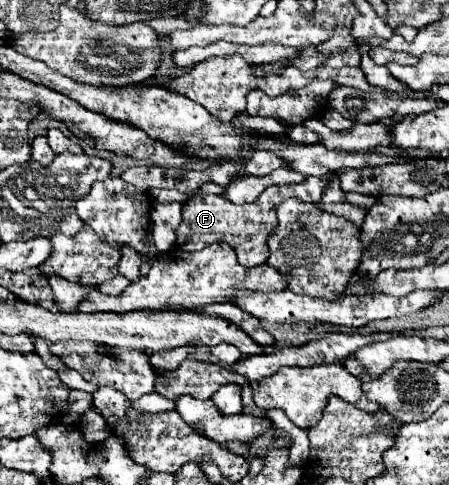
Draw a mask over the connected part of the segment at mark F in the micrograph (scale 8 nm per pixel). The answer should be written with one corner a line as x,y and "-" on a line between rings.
307,178
301,184
271,186
255,202
243,204
243,206
235,206
231,200
227,200
223,196
195,194
191,200
187,200
183,204
183,222
177,228
177,246
185,252
195,252
207,244
223,240
235,250
241,266
245,266
245,268
261,266
269,258
267,238
269,238
269,232
273,232
273,224
277,224
277,204
281,204
281,200
287,200
287,198
319,202
327,184
329,184
329,180
325,180
325,178
321,178
321,180

